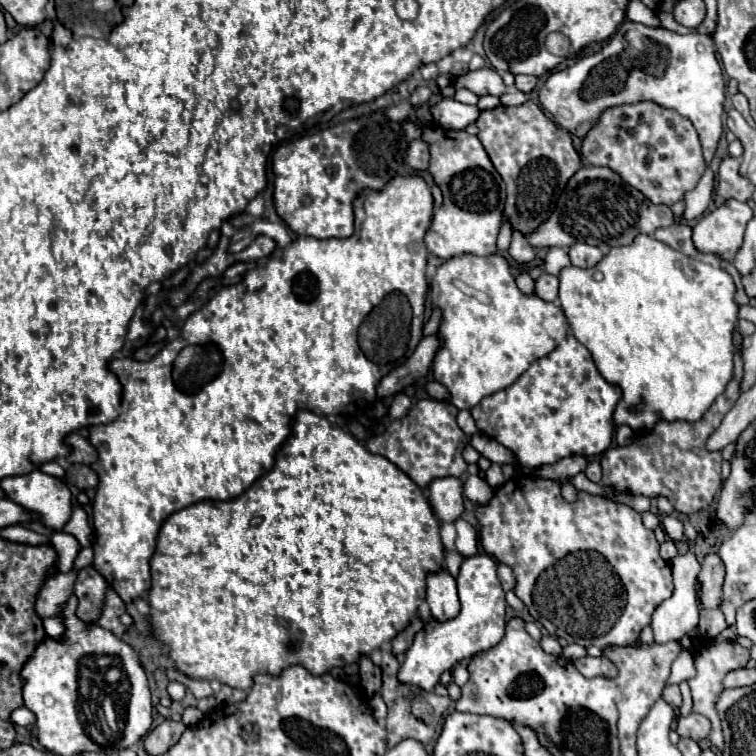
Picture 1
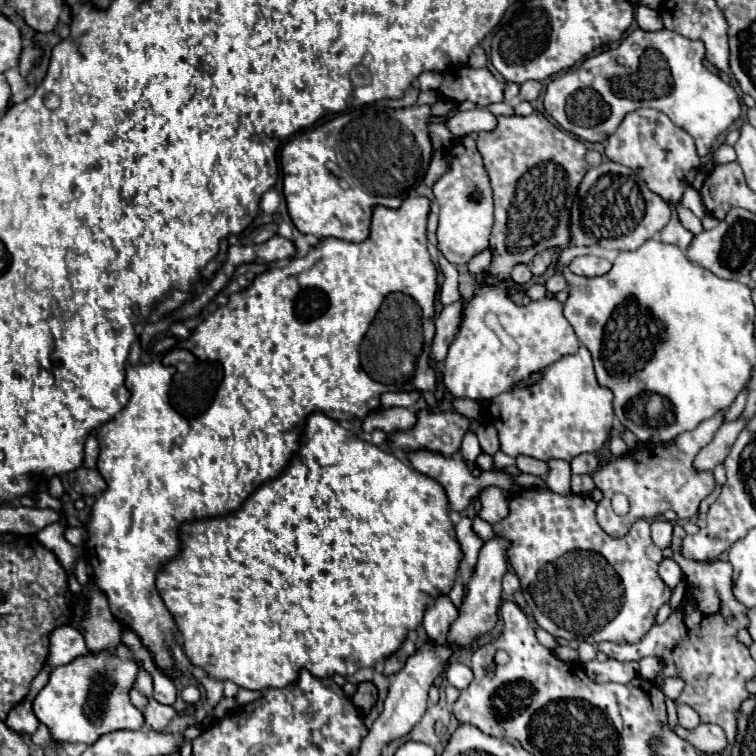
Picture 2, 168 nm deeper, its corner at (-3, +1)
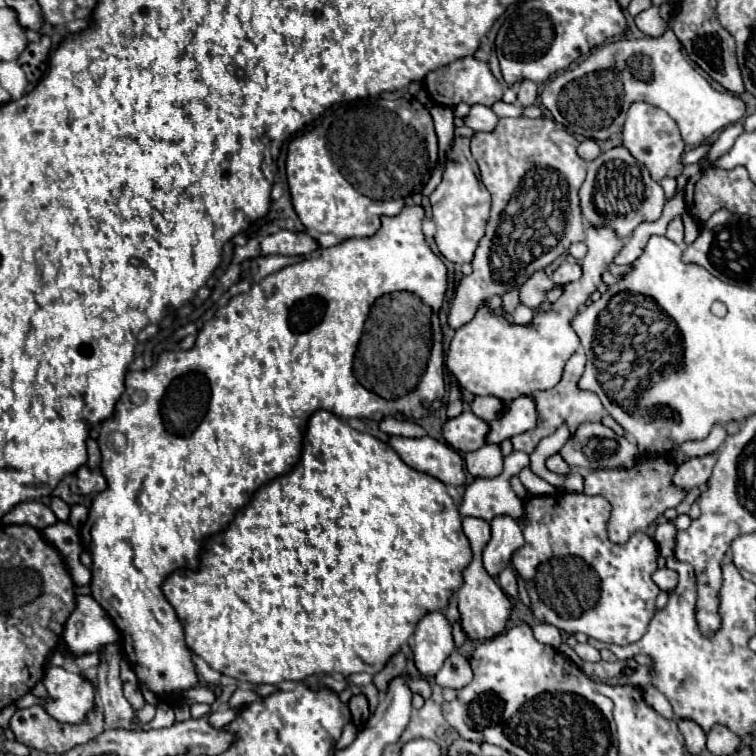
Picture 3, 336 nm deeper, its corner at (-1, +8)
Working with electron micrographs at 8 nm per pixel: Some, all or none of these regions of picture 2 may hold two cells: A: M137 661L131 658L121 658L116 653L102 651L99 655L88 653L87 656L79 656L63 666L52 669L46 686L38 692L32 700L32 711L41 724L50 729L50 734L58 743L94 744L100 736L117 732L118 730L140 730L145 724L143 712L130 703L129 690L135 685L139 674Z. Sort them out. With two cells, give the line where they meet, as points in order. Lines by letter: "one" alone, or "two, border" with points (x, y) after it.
A: one

